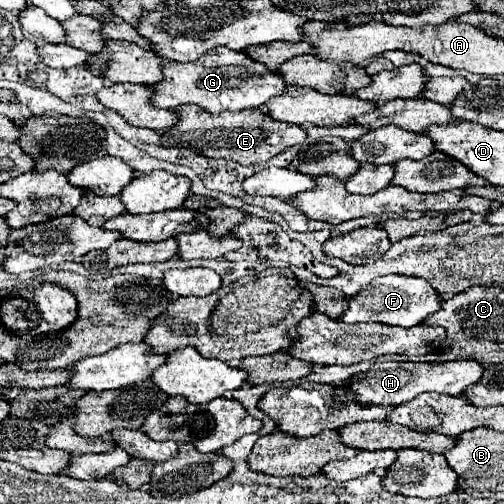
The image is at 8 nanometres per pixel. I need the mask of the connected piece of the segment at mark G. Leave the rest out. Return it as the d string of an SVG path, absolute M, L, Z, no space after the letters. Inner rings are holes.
M217 47L197 61L187 63L173 63L167 61L161 65L163 77L157 85L153 85L151 99L155 107L161 109L177 109L179 105L193 103L209 113L223 113L223 111L243 111L243 109L257 109L269 101L269 97L281 95L285 91L285 83L281 75L269 71L265 65L249 59L241 51L231 51L227 47Z

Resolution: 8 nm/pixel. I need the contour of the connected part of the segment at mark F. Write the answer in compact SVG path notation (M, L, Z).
M385 275L377 277L371 285L361 289L355 297L349 299L349 307L341 315L343 323L383 323L395 327L413 327L419 325L427 315L439 311L441 297L433 287L421 277L403 277L403 275Z

